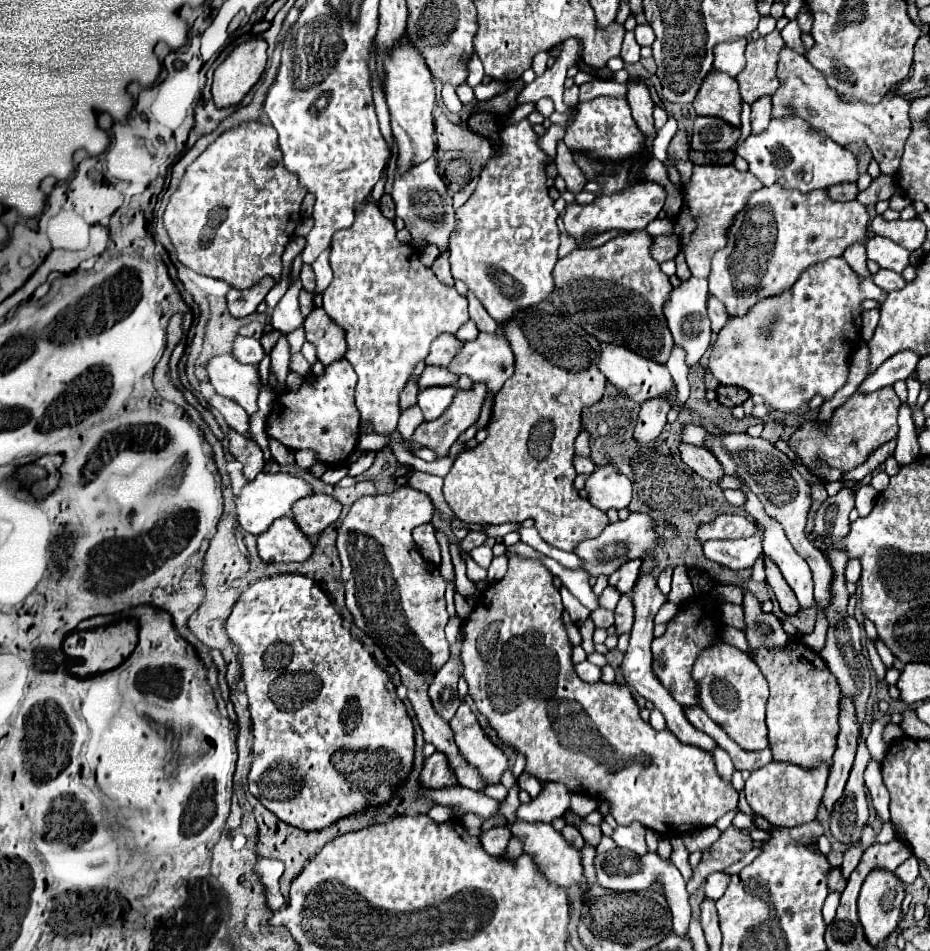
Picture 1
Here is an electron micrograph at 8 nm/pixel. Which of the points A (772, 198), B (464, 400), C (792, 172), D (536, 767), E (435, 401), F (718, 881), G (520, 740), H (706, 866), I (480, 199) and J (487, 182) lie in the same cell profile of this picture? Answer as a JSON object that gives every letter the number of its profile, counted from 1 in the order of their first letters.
{"A":1,"B":2,"C":3,"D":4,"E":5,"F":6,"G":4,"H":7,"I":8,"J":8}

